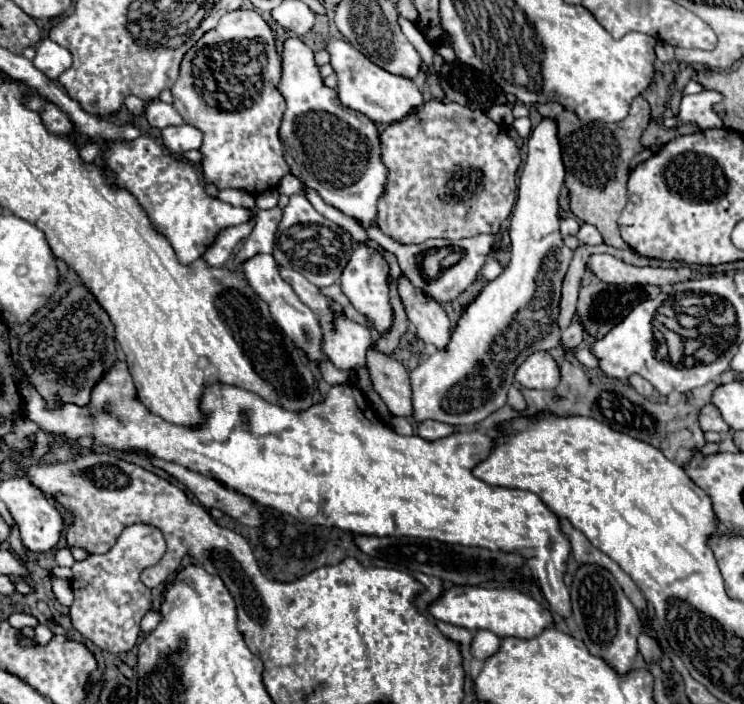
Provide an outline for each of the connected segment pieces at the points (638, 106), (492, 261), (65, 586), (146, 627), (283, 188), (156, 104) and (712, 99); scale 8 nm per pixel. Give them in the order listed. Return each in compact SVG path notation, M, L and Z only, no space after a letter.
M637 95L631 103L629 115L617 123L585 123L573 111L563 111L557 117L559 125L559 141L563 147L563 163L565 163L565 185L569 189L571 213L591 223L599 229L605 239L605 245L613 245L623 249L623 239L615 237L617 219L627 203L627 177L629 177L629 159L641 153L645 147L641 145L641 133L651 119L649 103L643 95Z
M489 257L487 263L485 263L485 267L483 267L483 271L481 271L481 275L485 279L495 279L501 271L503 271L503 265L495 257Z
M53 579L53 593L55 593L55 597L57 597L57 601L59 603L63 603L63 605L71 605L71 601L73 601L73 593L71 593L71 585L67 583L67 581L63 581L63 579Z
M149 609L149 613L147 613L147 615L143 617L143 621L141 621L141 631L143 631L143 633L153 631L153 629L159 625L159 621L161 621L161 613L155 611L155 609Z
M285 175L277 187L279 193L285 193L285 195L293 195L293 193L303 193L303 183L295 177L295 175Z
M159 99L149 103L149 107L145 109L145 117L151 123L151 127L157 127L157 129L169 127L169 125L183 125L185 123L185 119L179 115L179 111L173 105L163 103Z
M703 89L697 95L685 95L681 99L681 107L679 113L673 117L667 117L665 121L689 121L689 123L697 123L701 131L705 129L725 129L723 119L713 111L713 105L721 101L721 95L717 91L707 91Z

